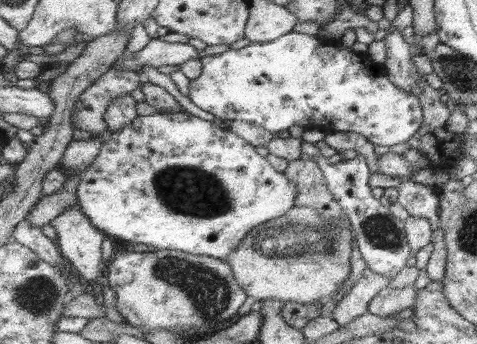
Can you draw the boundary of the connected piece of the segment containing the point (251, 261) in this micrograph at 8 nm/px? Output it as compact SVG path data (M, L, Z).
M296 205L287 215L281 216L277 219L269 220L267 223L258 225L253 228L248 235L245 236L243 243L234 252L229 254L227 263L232 267L235 277L239 281L239 285L252 296L255 300L263 301L268 299L281 300L282 303L286 301L296 301L304 304L327 302L338 290L340 286L348 280L350 276L350 256L352 256L352 246L350 240L354 238L354 232L350 230L349 216L344 214L337 220L325 220L323 216L315 208L312 207L299 207Z

